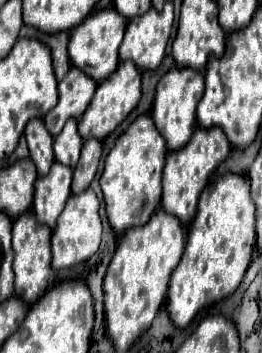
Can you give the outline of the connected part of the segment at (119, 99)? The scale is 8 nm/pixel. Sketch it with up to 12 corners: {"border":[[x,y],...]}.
{"border":[[121,61],[79,119],[105,139],[139,103],[141,73]]}

